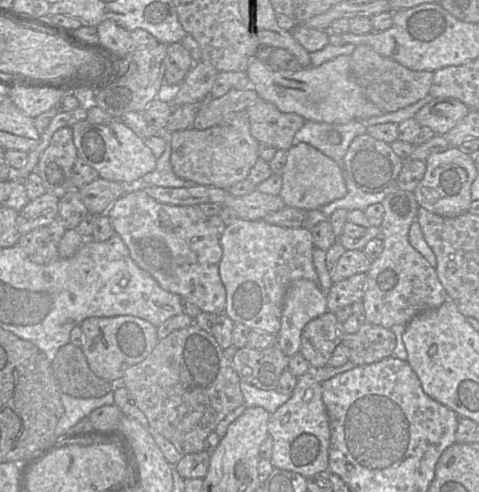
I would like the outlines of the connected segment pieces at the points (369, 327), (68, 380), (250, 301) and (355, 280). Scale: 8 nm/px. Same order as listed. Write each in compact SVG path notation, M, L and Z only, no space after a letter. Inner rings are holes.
M364 322L357 332L345 333L341 343L348 349L349 361L367 365L391 356L396 336L389 328Z
M70 342L58 350L51 364L61 392L75 398L102 397L113 390L114 385L117 384L97 377L89 368L81 348Z
M237 219L226 226L220 236L222 258L219 274L226 290L224 313L233 321L250 329L277 335L281 328L283 301L287 289L295 280L304 278L320 287L320 279L313 263L314 242L310 230L303 227L282 227L264 220Z
M358 273L334 283L326 293L327 309L335 313L338 309L362 301L367 283L367 274Z

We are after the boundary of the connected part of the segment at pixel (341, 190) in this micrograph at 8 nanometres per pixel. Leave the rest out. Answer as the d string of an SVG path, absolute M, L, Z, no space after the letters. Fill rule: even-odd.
M299 143L287 151L287 161L282 173L280 196L287 206L316 210L347 193L345 179L338 164L310 144Z

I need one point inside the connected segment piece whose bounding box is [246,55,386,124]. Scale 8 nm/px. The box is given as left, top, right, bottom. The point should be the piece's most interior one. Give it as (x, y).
(328, 93)

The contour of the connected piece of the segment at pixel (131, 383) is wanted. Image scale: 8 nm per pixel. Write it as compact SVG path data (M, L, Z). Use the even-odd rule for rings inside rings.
M196 323L174 330L158 340L143 361L124 371L121 384L127 388L138 408L145 414L148 425L169 440L182 455L203 451L204 441L209 433L215 431L218 423L244 401L240 378L232 367L232 361L225 356L224 350L212 334Z

